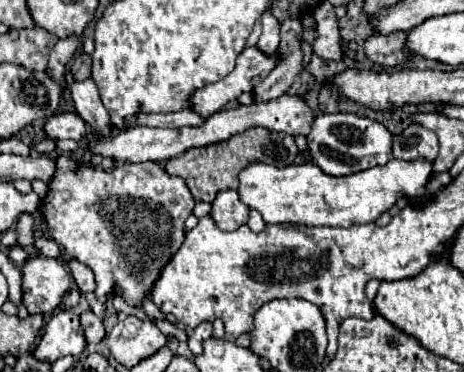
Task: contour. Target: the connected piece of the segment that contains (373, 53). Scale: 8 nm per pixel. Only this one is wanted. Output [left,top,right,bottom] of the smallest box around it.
[364,29,410,67]

